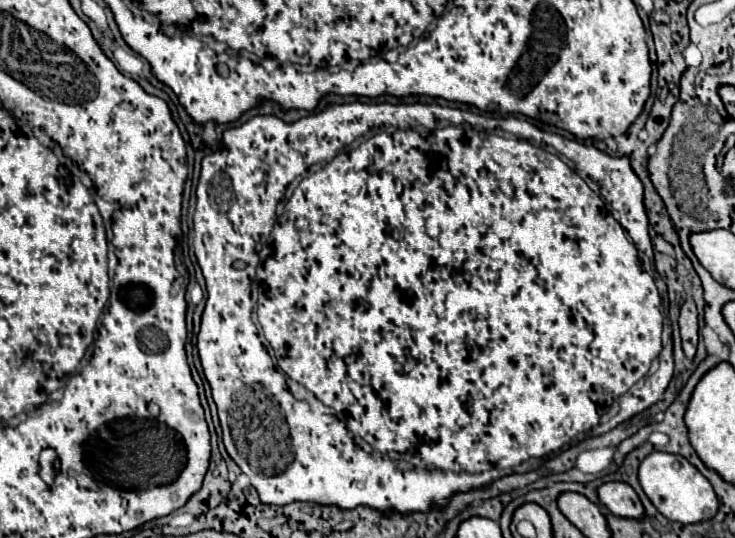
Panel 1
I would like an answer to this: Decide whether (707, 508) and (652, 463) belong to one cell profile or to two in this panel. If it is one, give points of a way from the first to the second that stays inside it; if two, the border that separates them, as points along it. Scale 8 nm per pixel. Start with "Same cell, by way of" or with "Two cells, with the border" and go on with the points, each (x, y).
Same cell, by way of (679, 485)

